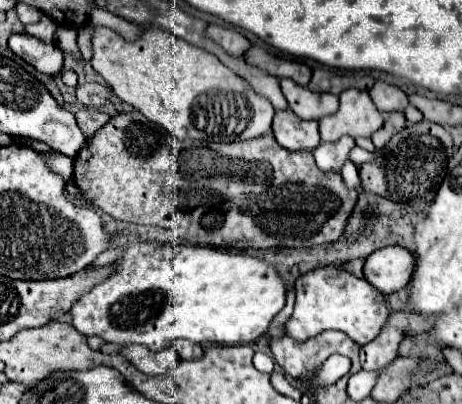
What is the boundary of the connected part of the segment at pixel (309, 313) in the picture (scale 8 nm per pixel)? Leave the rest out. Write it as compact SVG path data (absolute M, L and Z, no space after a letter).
M316 267L296 279L296 307L286 323L286 333L296 341L306 341L326 329L346 333L360 347L378 337L388 321L388 307L384 295L378 293L366 279L356 277L346 267Z

